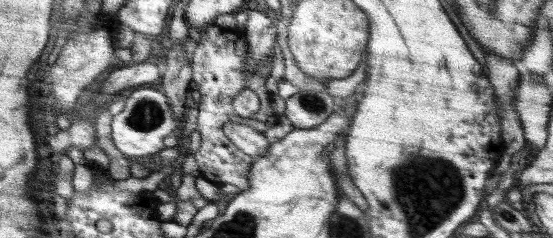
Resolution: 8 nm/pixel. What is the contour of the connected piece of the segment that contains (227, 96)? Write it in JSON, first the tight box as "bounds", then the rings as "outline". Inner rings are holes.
{"bounds":[189,23,280,190],"outline":[[[215,23],[205,27],[194,39],[191,47],[191,68],[193,69],[192,81],[198,86],[201,98],[195,109],[197,115],[196,129],[201,133],[201,146],[189,158],[190,164],[196,173],[221,188],[221,184],[234,184],[241,190],[249,188],[249,168],[252,158],[245,154],[237,145],[231,143],[223,132],[223,124],[235,122],[255,128],[257,132],[265,132],[279,122],[280,114],[275,113],[271,107],[273,94],[267,91],[265,81],[271,72],[271,63],[263,61],[253,69],[253,75],[245,75],[245,58],[249,52],[249,45],[245,35],[237,30],[224,29]],[[244,88],[250,88],[260,100],[260,108],[251,119],[242,119],[233,110],[233,99]]]}

